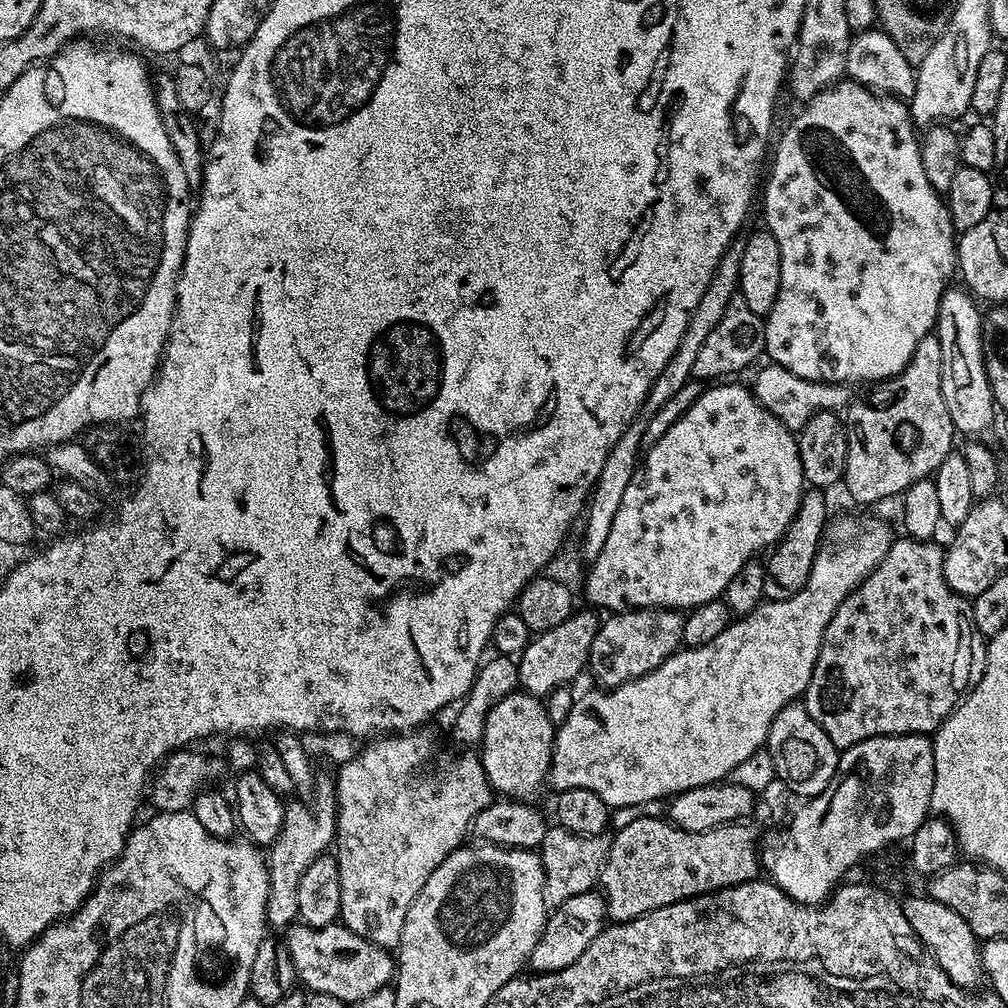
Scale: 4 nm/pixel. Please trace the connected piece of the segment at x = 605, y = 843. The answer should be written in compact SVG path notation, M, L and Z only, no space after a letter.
M559 826L549 827L538 849L544 867L544 901L549 909L555 910L566 898L586 894L597 887L608 857L609 843L607 835L579 836Z

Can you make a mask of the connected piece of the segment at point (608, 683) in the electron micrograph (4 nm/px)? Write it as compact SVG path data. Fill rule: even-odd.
M634 608L627 612L618 612L612 615L609 615L609 620L605 619L603 623L601 623L600 627L596 630L596 637L594 638L594 642L590 646L590 654L588 655L588 666L587 671L589 673L592 672L592 676L597 680L599 687L604 690L611 690L617 688L620 684L625 684L626 682L630 682L631 680L636 680L640 676L644 676L650 670L654 670L658 666L662 666L662 662L666 662L666 658L670 658L672 655L678 651L681 647L683 638L684 638L684 616L681 615L677 609L674 608Z

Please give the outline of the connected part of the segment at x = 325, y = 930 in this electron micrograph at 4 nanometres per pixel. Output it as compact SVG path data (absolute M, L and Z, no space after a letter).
M301 922L293 923L283 933L282 947L288 953L291 971L293 968L300 975L309 993L330 994L348 1006L356 1005L362 998L370 998L374 990L387 988L394 980L393 953L354 934L340 922L321 928L311 928Z

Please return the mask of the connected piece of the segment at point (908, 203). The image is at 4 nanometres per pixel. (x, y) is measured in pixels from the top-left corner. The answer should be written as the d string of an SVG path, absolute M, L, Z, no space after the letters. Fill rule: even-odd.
M851 78L841 79L831 87L822 89L803 105L804 108L788 124L788 129L775 141L776 157L772 160L772 173L764 188L764 220L767 231L778 242L782 254L782 282L778 298L764 320L764 350L771 363L798 374L798 378L820 380L823 384L855 385L855 380L883 382L904 371L918 342L935 329L940 318L940 306L945 303L944 291L952 276L957 275L956 242L952 219L941 193L930 186L922 170L921 141L916 138L917 125L912 122L909 105L903 99L872 92Z

